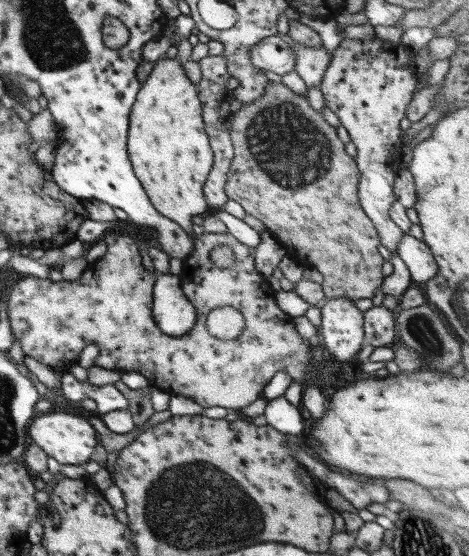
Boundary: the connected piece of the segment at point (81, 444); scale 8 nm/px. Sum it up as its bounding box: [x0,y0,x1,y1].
[29,412,100,465]

